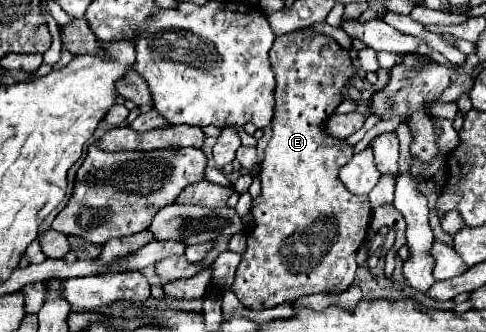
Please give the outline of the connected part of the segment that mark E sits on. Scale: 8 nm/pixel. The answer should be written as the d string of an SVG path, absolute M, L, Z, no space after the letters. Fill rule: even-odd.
M298 30L276 38L270 50L270 64L276 76L276 112L272 120L274 136L266 146L260 164L262 192L252 200L252 228L246 228L246 250L236 270L230 290L250 310L264 310L314 292L342 292L354 282L356 252L366 242L372 208L366 196L354 196L340 182L338 172L354 156L344 140L324 134L322 124L342 102L342 88L354 76L350 52L334 38L310 30Z

